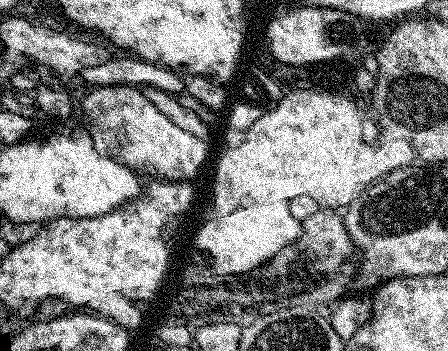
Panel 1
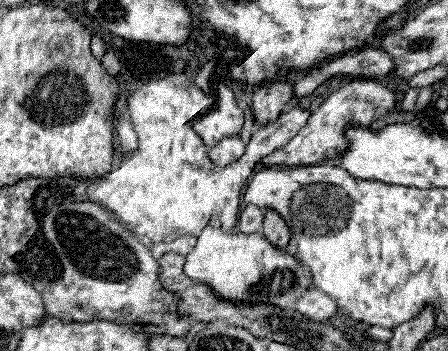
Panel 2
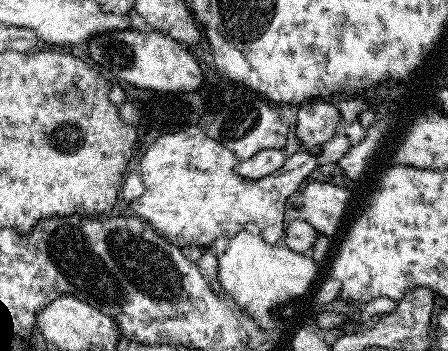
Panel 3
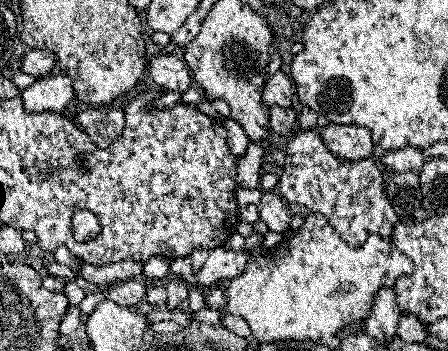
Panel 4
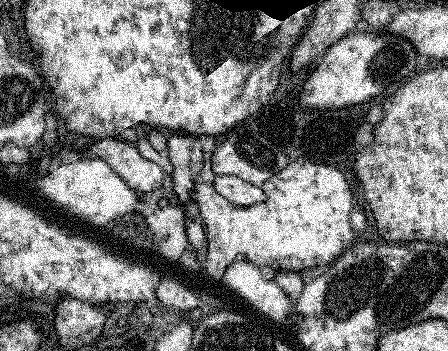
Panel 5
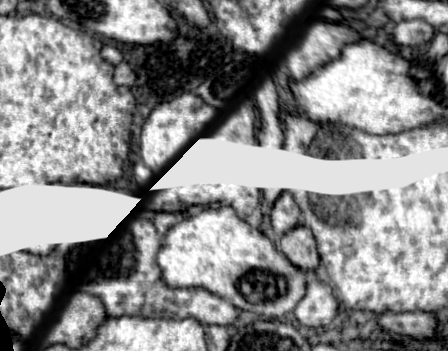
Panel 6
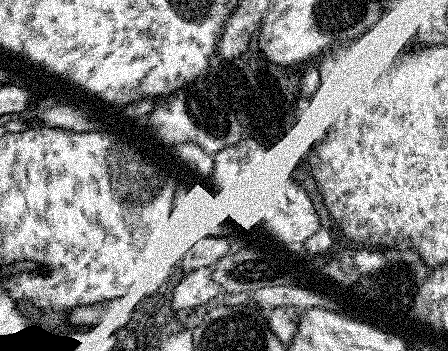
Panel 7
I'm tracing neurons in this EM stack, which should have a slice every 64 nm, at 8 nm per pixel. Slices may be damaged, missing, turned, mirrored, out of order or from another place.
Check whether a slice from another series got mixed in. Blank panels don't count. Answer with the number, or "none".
4

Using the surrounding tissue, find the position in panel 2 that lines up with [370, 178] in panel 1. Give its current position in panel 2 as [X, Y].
[128, 218]

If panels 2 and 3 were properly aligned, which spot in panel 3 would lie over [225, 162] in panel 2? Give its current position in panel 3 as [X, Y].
[266, 172]

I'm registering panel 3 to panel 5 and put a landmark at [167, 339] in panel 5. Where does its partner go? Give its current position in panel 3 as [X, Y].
[319, 344]

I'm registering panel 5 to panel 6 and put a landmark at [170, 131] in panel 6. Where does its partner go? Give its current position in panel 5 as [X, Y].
[317, 197]

